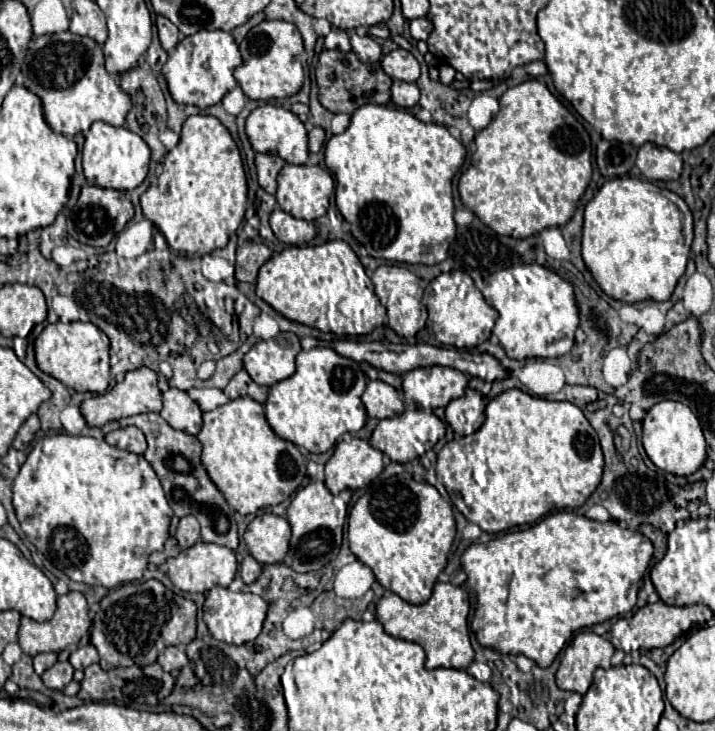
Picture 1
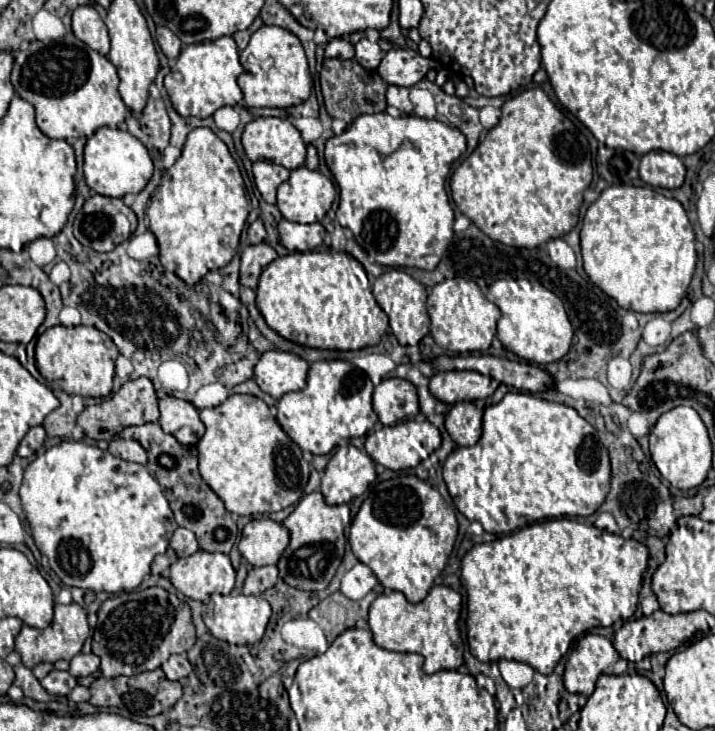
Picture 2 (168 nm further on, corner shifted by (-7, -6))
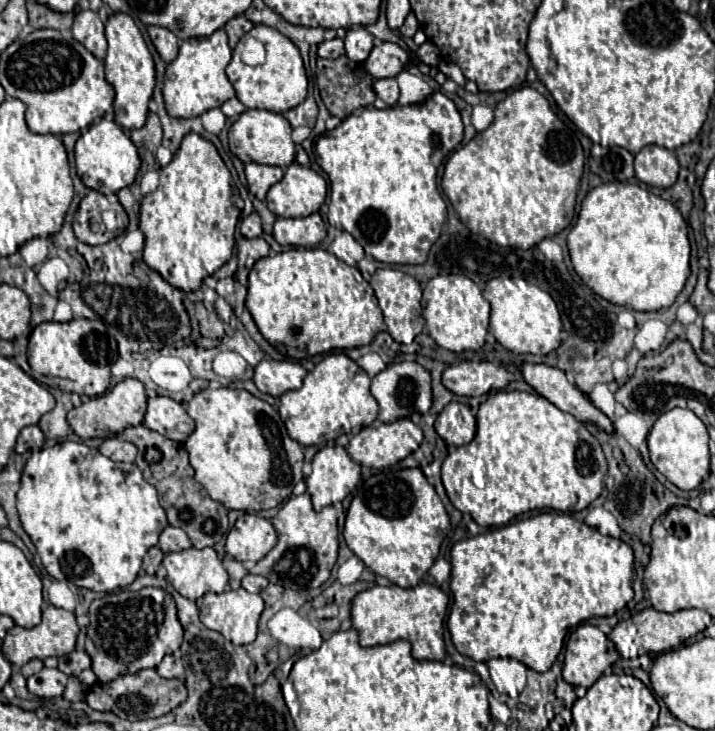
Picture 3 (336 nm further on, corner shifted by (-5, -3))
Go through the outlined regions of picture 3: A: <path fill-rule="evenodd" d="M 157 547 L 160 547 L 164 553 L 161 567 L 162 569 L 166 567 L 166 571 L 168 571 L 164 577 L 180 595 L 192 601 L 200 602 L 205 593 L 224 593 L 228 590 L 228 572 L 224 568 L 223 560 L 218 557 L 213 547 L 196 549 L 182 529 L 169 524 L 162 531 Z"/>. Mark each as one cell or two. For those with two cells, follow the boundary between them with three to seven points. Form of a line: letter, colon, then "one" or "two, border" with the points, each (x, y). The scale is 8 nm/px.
A: two, border (192, 546), (178, 551), (164, 554)

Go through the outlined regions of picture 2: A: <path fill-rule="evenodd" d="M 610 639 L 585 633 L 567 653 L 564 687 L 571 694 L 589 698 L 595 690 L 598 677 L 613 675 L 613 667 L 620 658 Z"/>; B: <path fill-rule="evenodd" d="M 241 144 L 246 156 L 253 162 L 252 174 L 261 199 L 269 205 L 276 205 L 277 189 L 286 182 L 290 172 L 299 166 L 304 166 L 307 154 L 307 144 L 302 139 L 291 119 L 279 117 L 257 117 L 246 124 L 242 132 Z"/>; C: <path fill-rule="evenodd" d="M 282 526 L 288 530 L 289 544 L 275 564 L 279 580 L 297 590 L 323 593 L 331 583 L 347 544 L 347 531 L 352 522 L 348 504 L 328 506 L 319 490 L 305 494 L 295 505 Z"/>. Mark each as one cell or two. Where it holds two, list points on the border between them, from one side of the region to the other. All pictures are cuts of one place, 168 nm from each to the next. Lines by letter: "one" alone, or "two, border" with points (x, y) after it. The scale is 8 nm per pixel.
A: one
B: two, border (253, 163), (257, 160), (265, 159), (283, 165), (290, 171)
C: one

